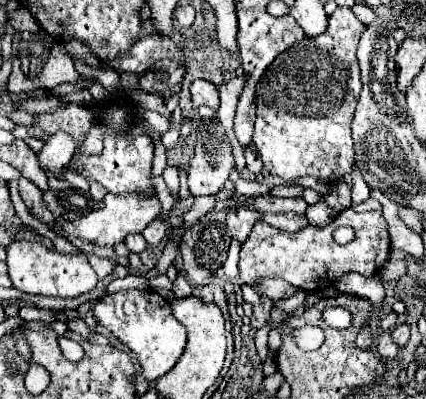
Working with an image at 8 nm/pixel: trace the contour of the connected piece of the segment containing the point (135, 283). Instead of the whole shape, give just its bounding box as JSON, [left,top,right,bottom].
[107,275,141,293]

